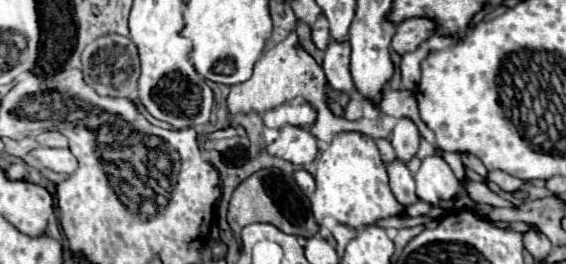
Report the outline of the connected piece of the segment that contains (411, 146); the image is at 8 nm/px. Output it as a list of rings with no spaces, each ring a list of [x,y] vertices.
[[[399,118],[393,128],[393,138],[391,138],[395,156],[401,162],[409,162],[417,154],[419,140],[421,140],[421,136],[419,136],[417,126],[409,118]]]

